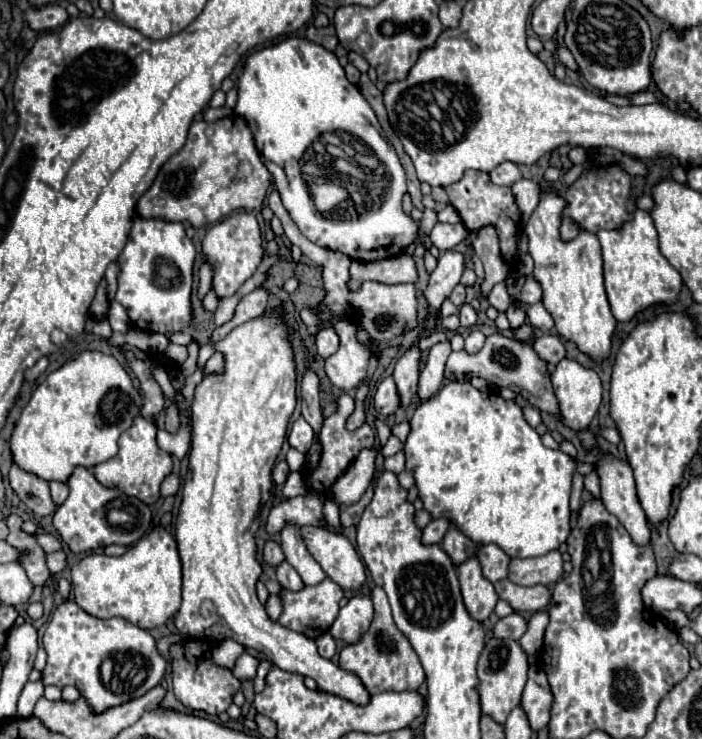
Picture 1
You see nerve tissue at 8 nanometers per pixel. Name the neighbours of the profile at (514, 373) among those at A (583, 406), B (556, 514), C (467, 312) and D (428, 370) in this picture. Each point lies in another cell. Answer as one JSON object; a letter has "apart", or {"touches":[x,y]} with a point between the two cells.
{"A":{"touches":[556,397]},"B":{"touches":[458,379]},"C":"apart","D":{"touches":[445,366]}}

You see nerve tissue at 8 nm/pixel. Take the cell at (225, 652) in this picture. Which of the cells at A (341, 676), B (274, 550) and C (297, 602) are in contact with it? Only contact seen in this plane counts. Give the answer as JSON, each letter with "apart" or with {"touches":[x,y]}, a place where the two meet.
{"A":{"touches":[232,640]},"B":"apart","C":"apart"}

